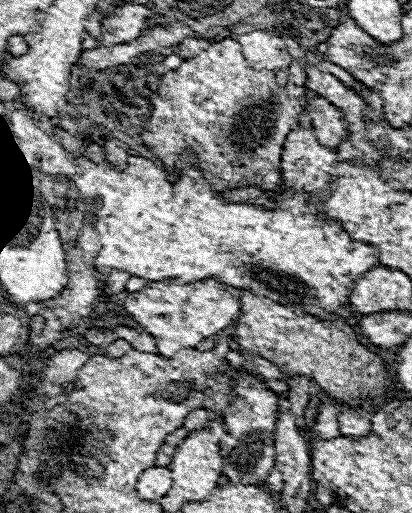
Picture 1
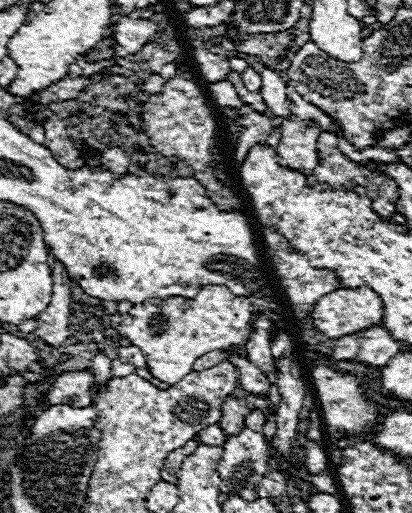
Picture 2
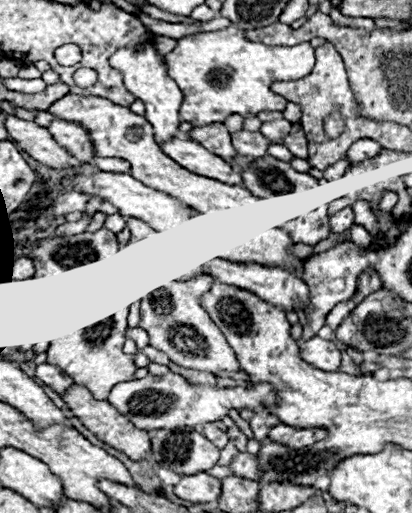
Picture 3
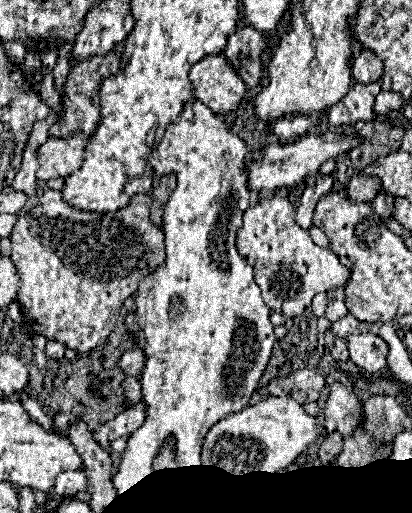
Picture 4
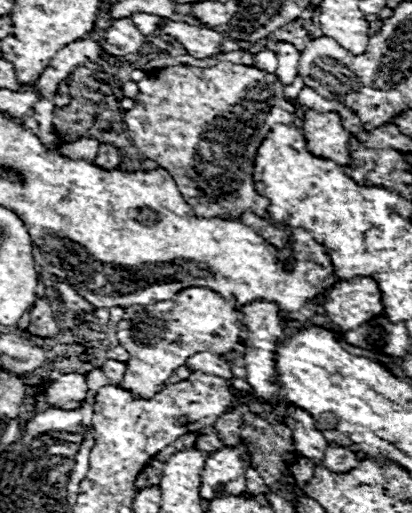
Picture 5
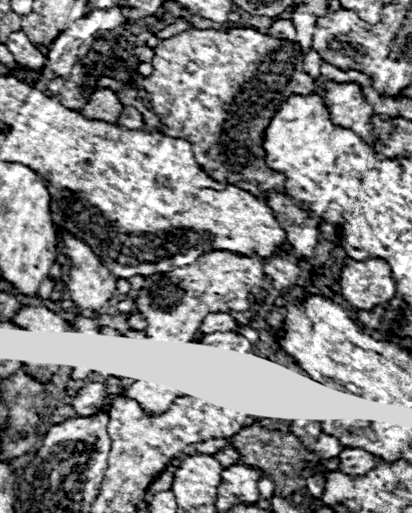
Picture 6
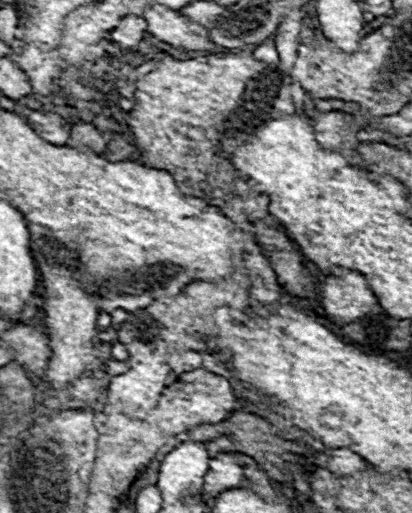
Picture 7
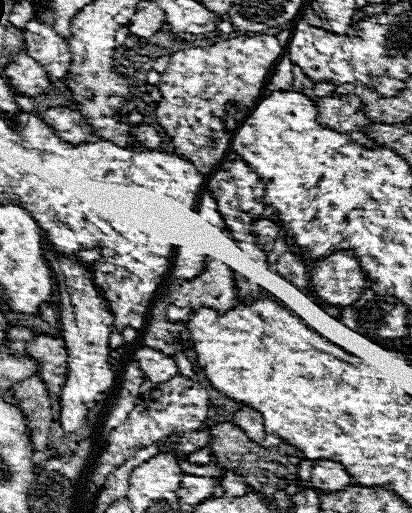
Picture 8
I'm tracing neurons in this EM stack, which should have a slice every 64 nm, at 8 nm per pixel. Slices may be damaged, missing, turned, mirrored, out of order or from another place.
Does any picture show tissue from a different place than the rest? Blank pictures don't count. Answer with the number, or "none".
3

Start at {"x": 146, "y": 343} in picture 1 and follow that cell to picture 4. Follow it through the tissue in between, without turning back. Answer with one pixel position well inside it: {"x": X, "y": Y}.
{"x": 319, "y": 304}

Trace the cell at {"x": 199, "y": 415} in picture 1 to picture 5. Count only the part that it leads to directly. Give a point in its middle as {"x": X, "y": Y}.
{"x": 210, "y": 443}

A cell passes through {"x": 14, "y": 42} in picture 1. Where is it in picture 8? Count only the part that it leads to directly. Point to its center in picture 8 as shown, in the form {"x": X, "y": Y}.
{"x": 32, "y": 79}

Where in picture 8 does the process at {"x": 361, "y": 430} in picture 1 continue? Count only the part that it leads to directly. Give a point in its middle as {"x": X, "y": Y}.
{"x": 328, "y": 476}

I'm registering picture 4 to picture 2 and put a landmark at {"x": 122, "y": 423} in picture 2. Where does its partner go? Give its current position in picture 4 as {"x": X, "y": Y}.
{"x": 394, "y": 303}

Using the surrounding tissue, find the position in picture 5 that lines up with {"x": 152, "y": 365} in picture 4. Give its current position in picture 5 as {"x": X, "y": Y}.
{"x": 97, "y": 180}

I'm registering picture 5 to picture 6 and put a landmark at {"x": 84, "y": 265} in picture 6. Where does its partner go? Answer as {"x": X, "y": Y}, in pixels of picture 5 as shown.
{"x": 65, "y": 296}

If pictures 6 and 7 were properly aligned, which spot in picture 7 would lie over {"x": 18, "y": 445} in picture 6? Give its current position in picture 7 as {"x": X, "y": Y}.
{"x": 4, "y": 433}

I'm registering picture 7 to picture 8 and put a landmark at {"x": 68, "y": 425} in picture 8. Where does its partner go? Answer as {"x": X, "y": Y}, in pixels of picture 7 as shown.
{"x": 53, "y": 404}

